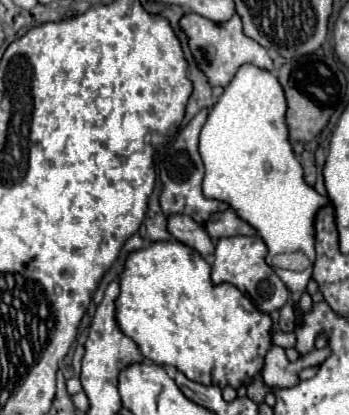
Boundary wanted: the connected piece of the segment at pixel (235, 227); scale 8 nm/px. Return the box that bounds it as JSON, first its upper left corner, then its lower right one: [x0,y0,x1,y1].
[205,210,255,240]

